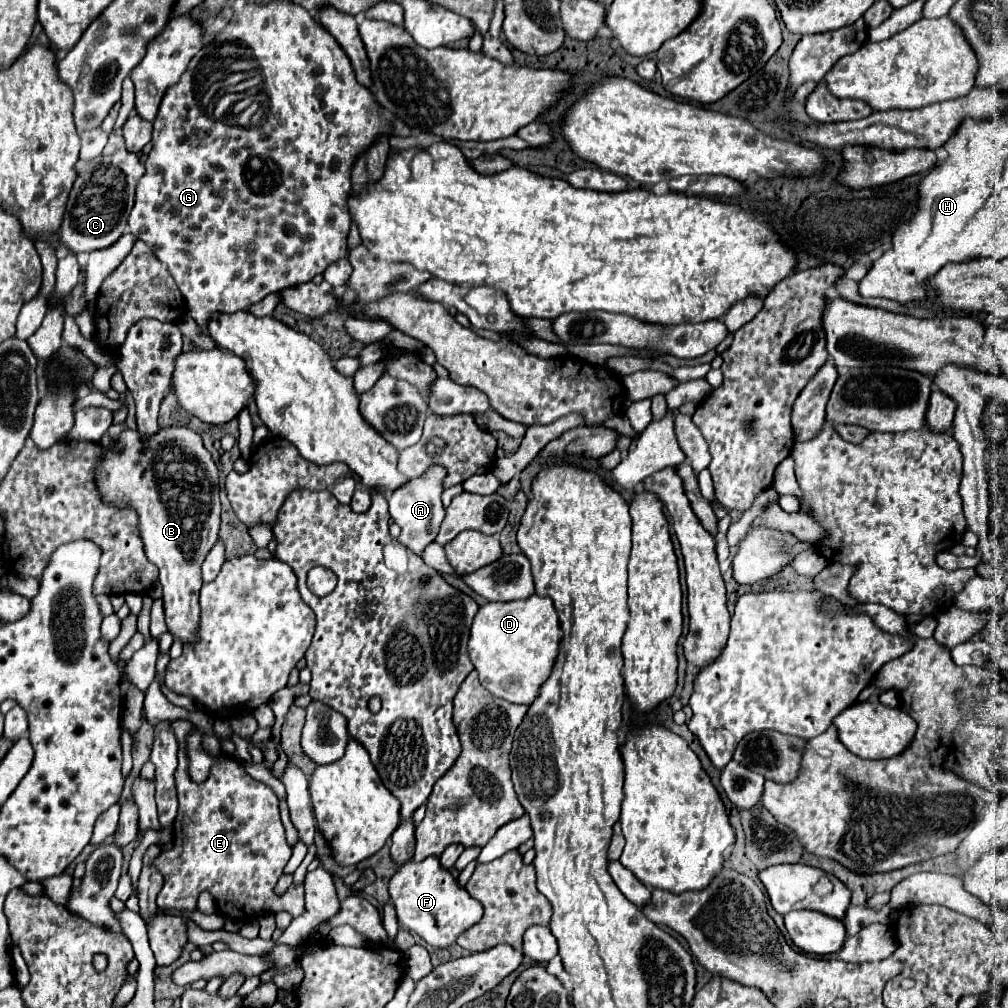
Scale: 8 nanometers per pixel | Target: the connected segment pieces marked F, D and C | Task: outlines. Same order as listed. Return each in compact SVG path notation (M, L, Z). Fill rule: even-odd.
M429 856L423 862L407 860L399 864L393 878L389 880L389 896L395 902L399 924L419 938L423 938L433 948L449 948L457 942L461 932L469 930L483 916L481 902L469 896L467 888L463 888L451 870L441 868L439 858Z
M537 594L517 602L487 602L475 614L467 642L479 682L493 696L515 704L531 704L539 686L551 674L559 654L561 628L553 600Z
M119 130L109 134L105 150L93 160L77 162L77 180L69 194L67 212L59 230L59 242L71 252L93 252L111 246L123 232L135 202L135 184L145 168L133 152L127 152Z

